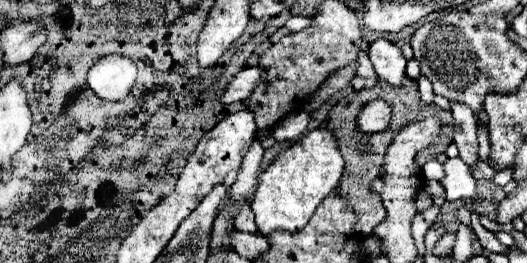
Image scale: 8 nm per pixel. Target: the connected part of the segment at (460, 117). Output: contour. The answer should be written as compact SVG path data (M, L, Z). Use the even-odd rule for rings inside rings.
M460 102L452 104L452 116L454 116L454 144L460 150L460 156L468 160L470 168L476 168L478 162L478 140L476 140L476 118L470 108L466 108Z

